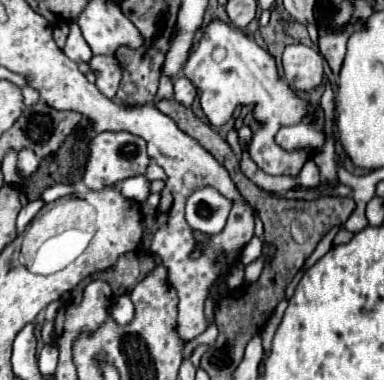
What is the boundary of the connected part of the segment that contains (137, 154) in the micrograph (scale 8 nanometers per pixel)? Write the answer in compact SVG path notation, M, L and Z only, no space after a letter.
M100 132L90 140L88 148L90 148L90 154L88 154L82 182L90 190L102 190L110 184L122 182L124 178L144 174L148 168L148 162L150 162L150 158L146 154L146 142L130 132Z

